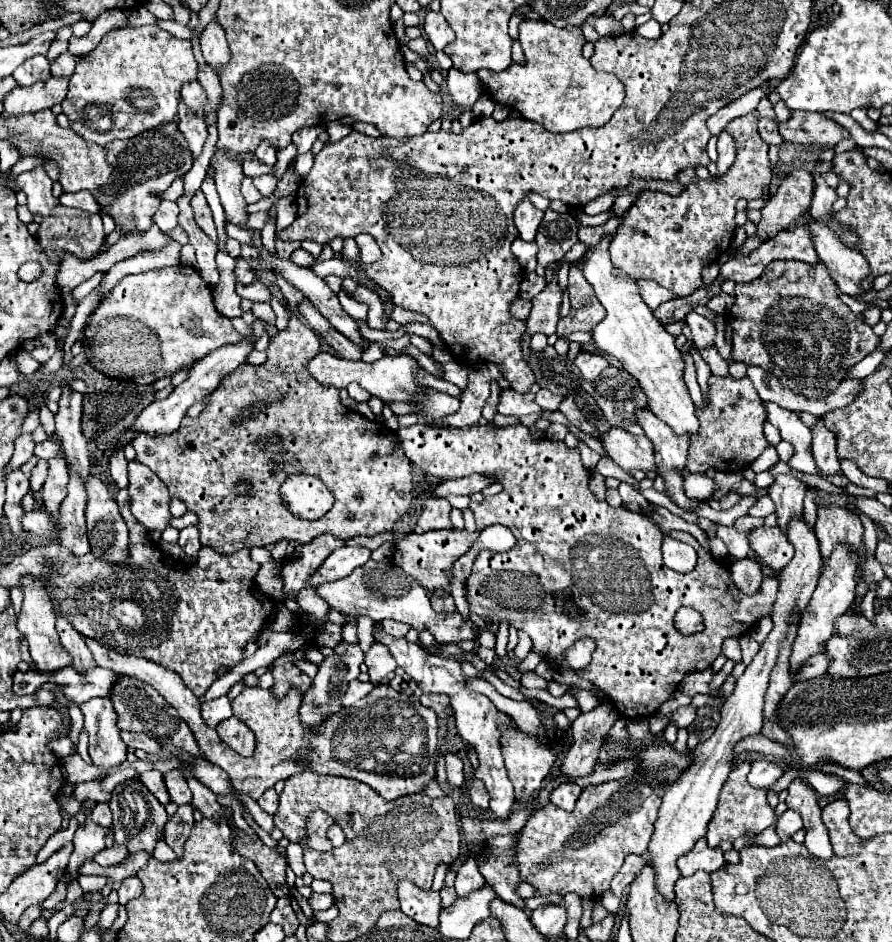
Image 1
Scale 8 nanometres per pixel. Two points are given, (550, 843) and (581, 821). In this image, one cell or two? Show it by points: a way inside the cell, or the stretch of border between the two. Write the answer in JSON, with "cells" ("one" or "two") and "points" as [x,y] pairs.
{"cells":"one","points":[[565,831]]}

